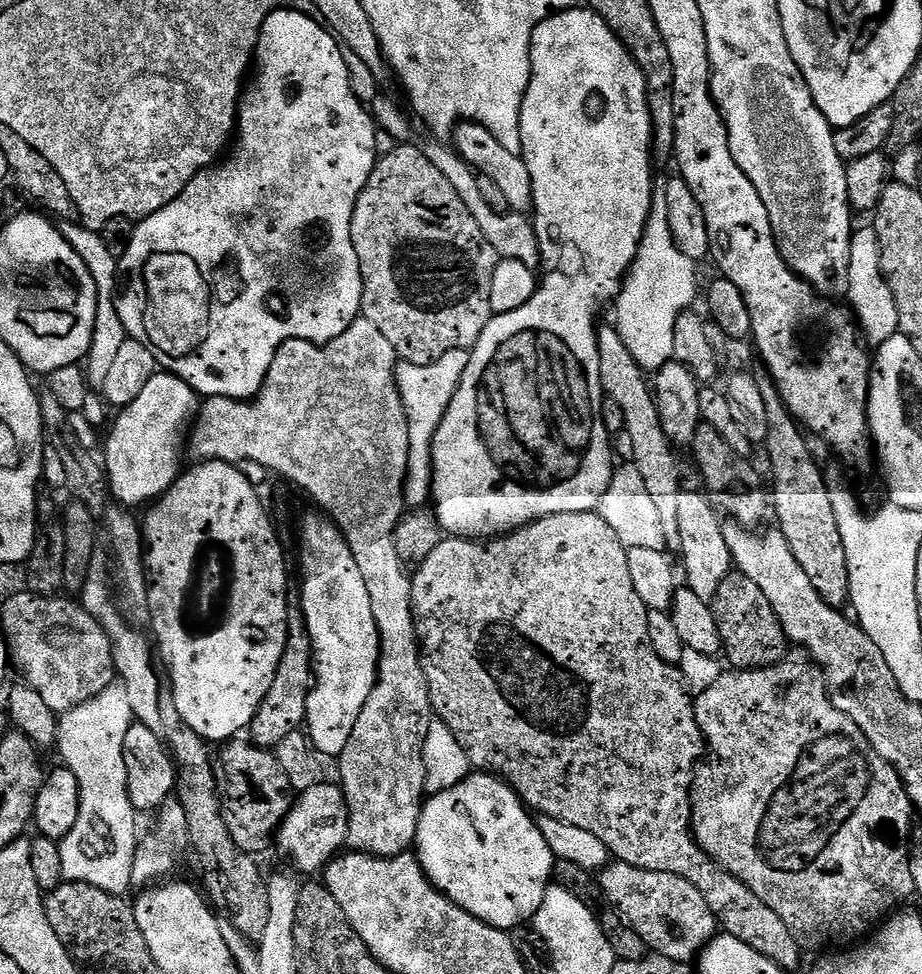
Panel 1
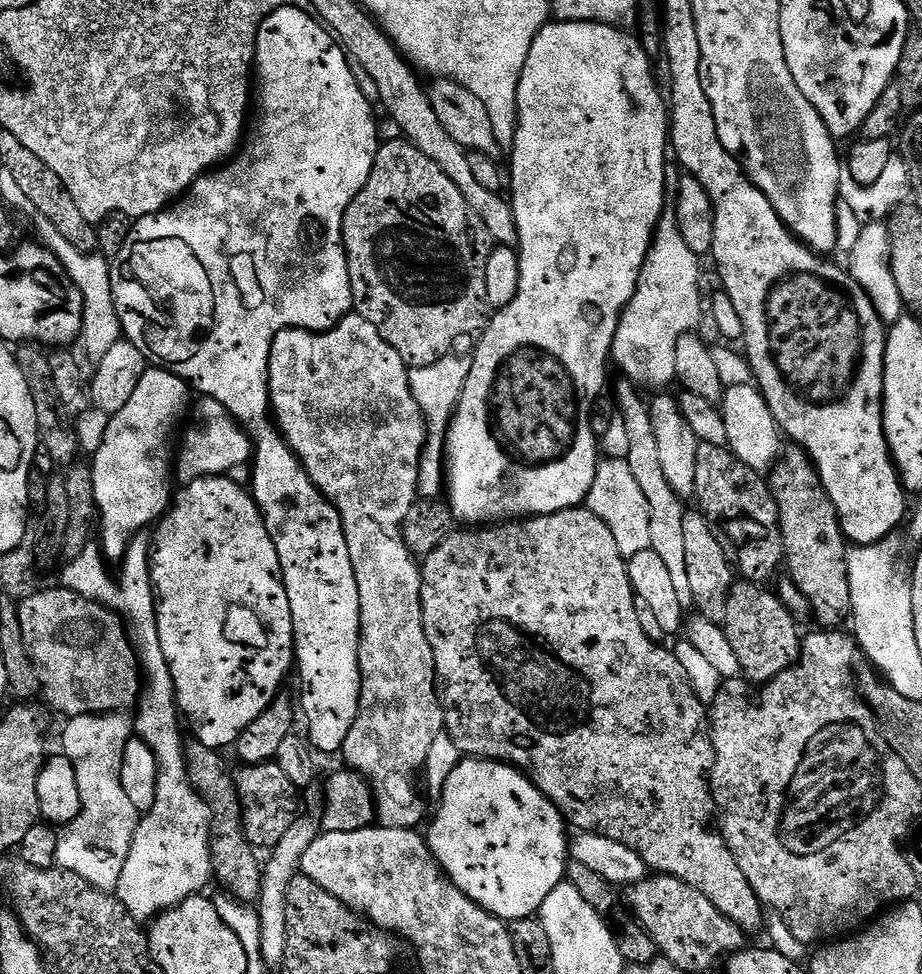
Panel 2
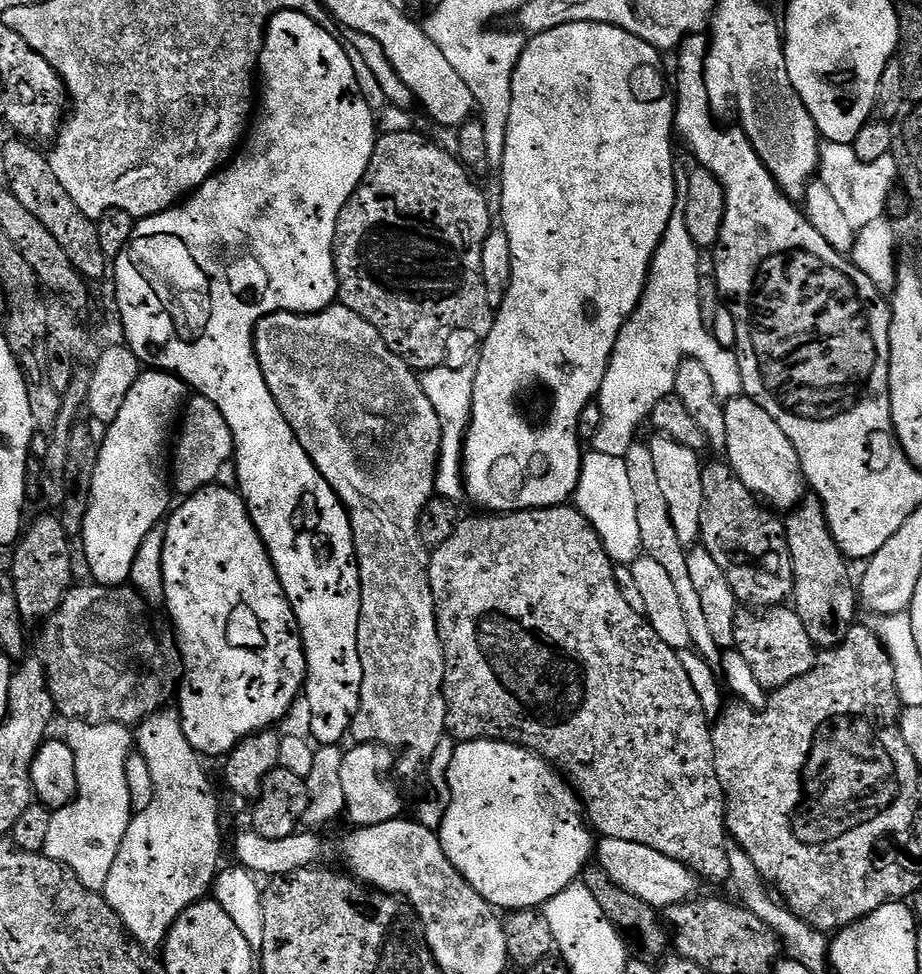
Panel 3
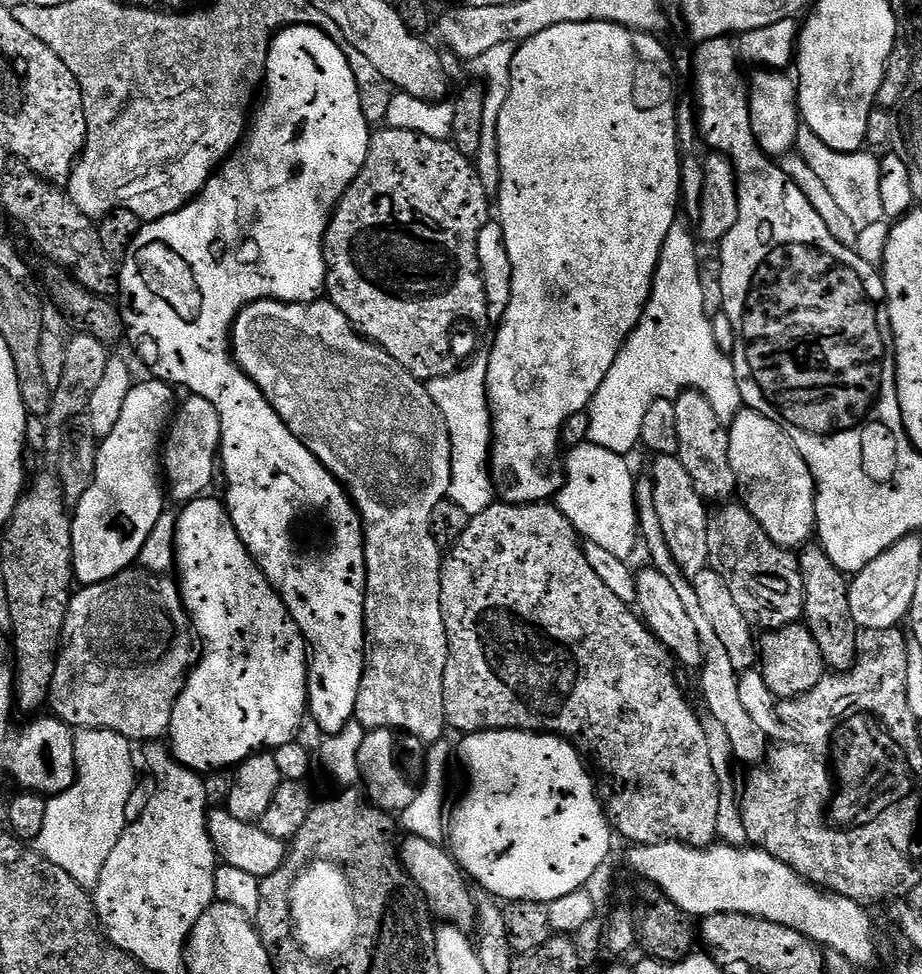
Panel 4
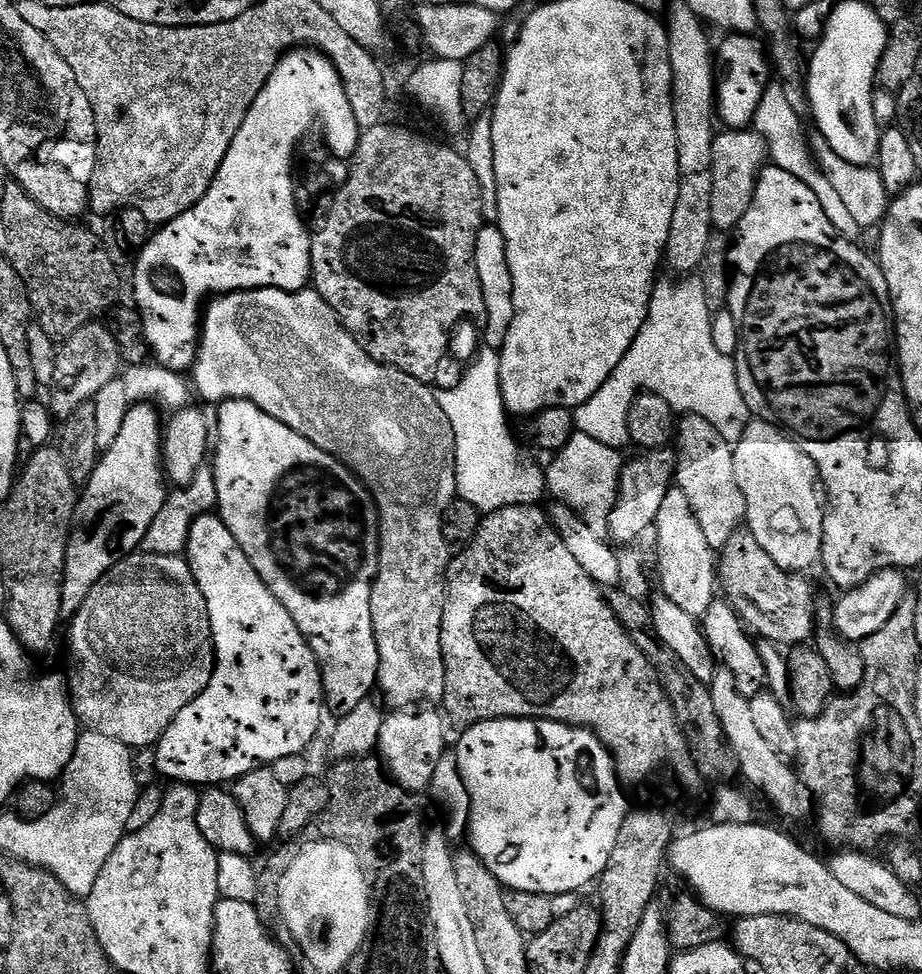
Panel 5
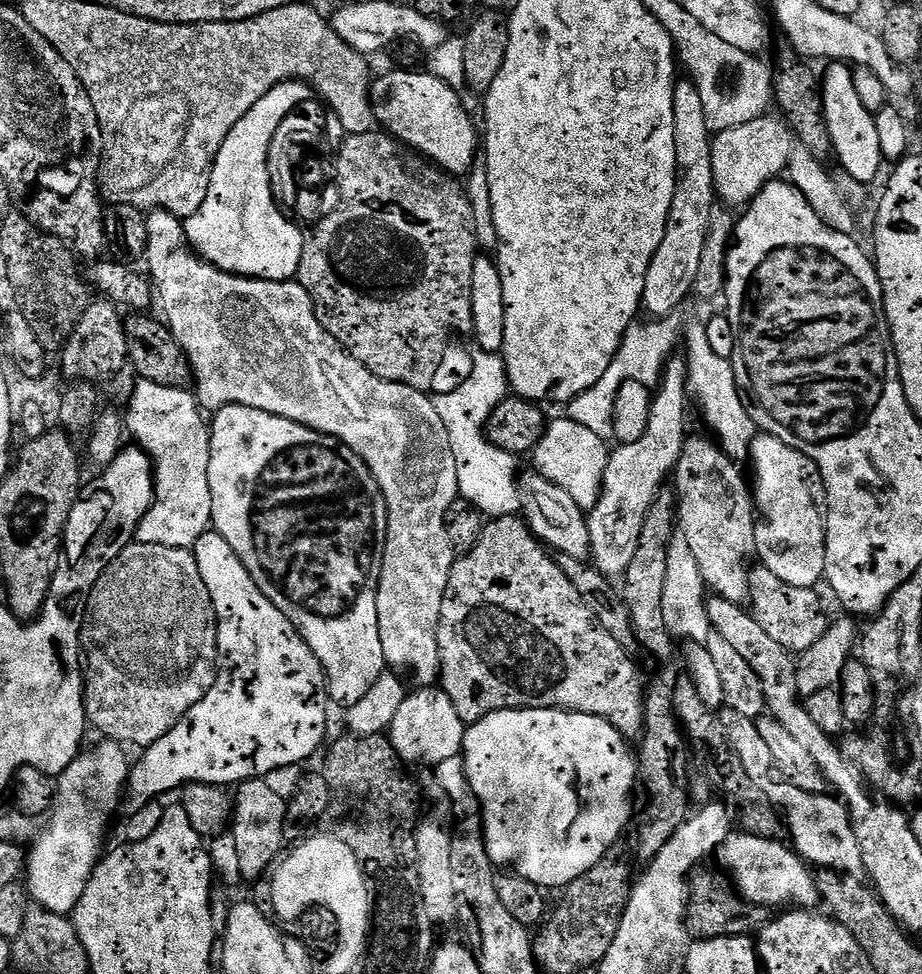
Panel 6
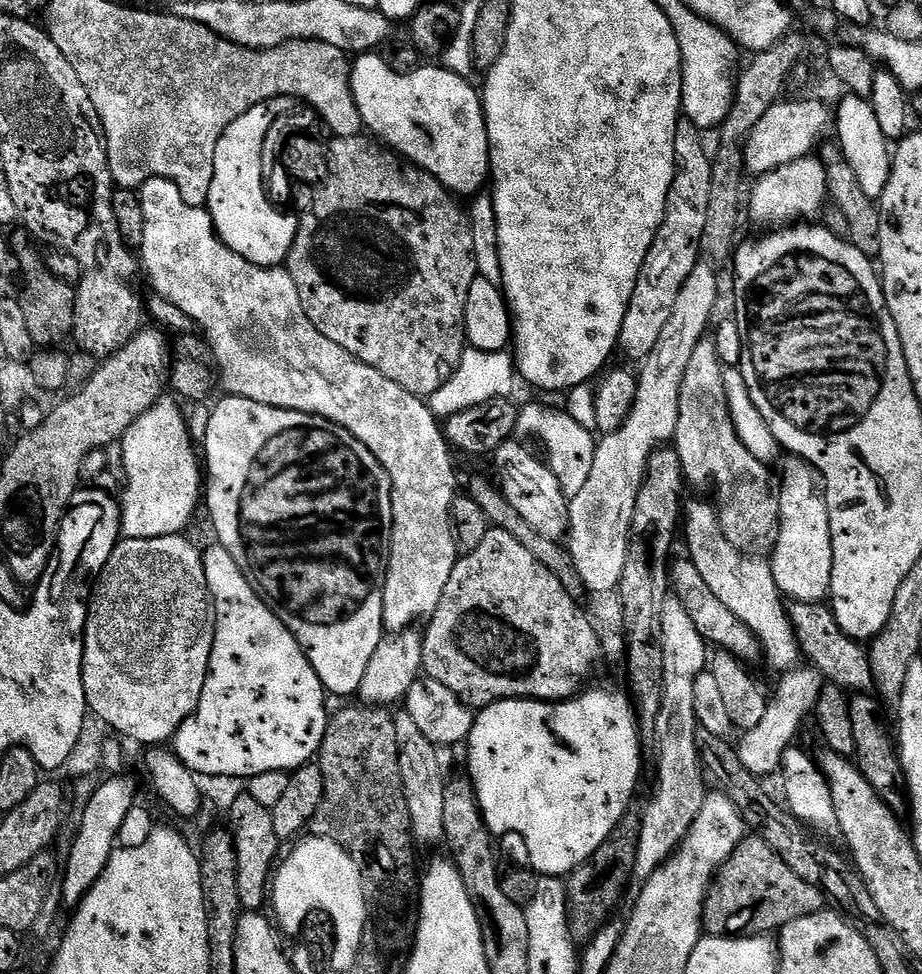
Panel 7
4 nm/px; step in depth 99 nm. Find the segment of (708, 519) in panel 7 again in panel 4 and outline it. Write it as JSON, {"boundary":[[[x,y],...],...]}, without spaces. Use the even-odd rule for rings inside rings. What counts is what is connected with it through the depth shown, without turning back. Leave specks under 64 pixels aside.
{"boundary":[[[681,392],[680,396],[674,401],[674,418],[676,419],[676,433],[678,434],[678,442],[680,443],[679,457],[682,466],[686,466],[686,472],[694,478],[698,494],[703,496],[705,501],[720,500],[716,502],[724,502],[729,499],[728,496],[732,491],[737,491],[736,475],[730,466],[730,438],[728,437],[728,429],[718,418],[718,414],[714,410],[714,406],[710,406],[710,402],[700,392]]]}

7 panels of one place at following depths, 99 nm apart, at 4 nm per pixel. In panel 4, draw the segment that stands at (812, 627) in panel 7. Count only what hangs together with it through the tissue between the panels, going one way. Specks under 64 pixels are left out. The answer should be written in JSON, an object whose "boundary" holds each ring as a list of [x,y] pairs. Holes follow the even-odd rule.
{"boundary":[[[732,503],[717,507],[720,509],[717,512],[715,509],[708,517],[708,567],[722,574],[738,610],[742,610],[748,623],[757,629],[771,630],[801,623],[804,619],[804,587],[797,553],[775,544],[747,506]]]}

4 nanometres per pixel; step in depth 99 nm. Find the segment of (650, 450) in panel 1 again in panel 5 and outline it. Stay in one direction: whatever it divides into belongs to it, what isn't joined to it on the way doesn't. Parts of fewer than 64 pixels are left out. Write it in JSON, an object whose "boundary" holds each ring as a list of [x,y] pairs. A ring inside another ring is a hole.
{"boundary":[[[723,666],[717,667],[711,685],[712,697],[714,698],[714,711],[718,714],[718,722],[726,730],[726,738],[730,746],[734,746],[734,754],[740,763],[740,776],[748,779],[756,788],[764,791],[764,796],[785,816],[788,820],[804,820],[814,812],[814,797],[812,791],[805,786],[800,779],[799,771],[792,768],[787,759],[762,738],[762,733],[757,729],[756,723],[750,714],[748,705],[749,697],[738,694],[734,686],[734,674]]]}

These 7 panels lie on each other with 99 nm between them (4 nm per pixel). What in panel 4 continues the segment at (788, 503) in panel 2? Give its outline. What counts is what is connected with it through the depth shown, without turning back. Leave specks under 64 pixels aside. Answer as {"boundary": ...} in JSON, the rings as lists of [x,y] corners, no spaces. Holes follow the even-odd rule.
{"boundary":[[[812,542],[798,552],[802,586],[804,587],[804,619],[818,650],[822,650],[825,669],[836,674],[849,672],[856,664],[856,637],[858,629],[854,614],[850,614],[849,577],[830,562],[819,543]]]}

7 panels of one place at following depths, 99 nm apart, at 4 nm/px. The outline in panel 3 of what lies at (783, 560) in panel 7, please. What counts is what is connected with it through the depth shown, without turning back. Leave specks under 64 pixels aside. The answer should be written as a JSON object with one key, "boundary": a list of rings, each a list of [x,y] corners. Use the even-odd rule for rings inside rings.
{"boundary":[[[743,394],[724,404],[726,414],[726,463],[742,478],[742,482],[769,509],[791,510],[804,499],[806,481],[800,470],[798,454],[782,434],[782,426],[758,406],[750,397]]]}

